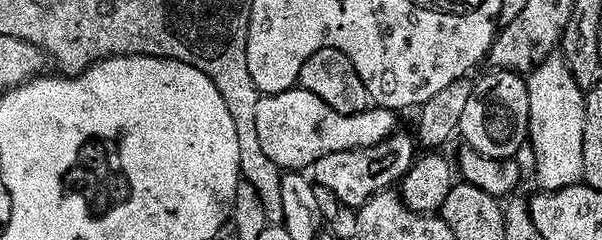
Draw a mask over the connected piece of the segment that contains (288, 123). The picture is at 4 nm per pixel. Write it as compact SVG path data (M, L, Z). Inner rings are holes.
M300 86L283 94L261 96L255 106L259 146L282 170L309 170L319 158L327 158L327 154L373 148L398 131L397 116L396 111L376 106L368 112L344 116L331 110L323 98L315 98L315 94Z

